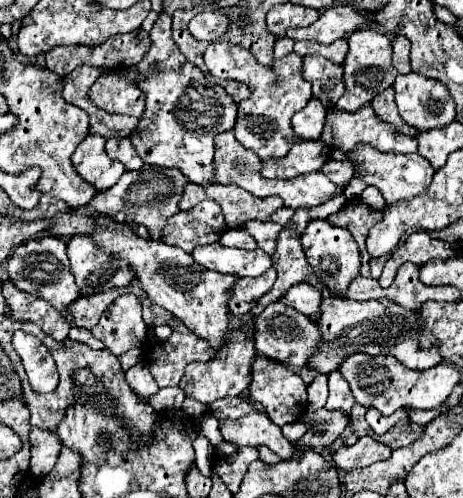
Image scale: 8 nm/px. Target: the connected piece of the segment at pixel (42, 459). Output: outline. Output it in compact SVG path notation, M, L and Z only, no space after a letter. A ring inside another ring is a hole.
M31 429L31 473L33 477L45 477L57 463L63 443L57 433L43 429Z

